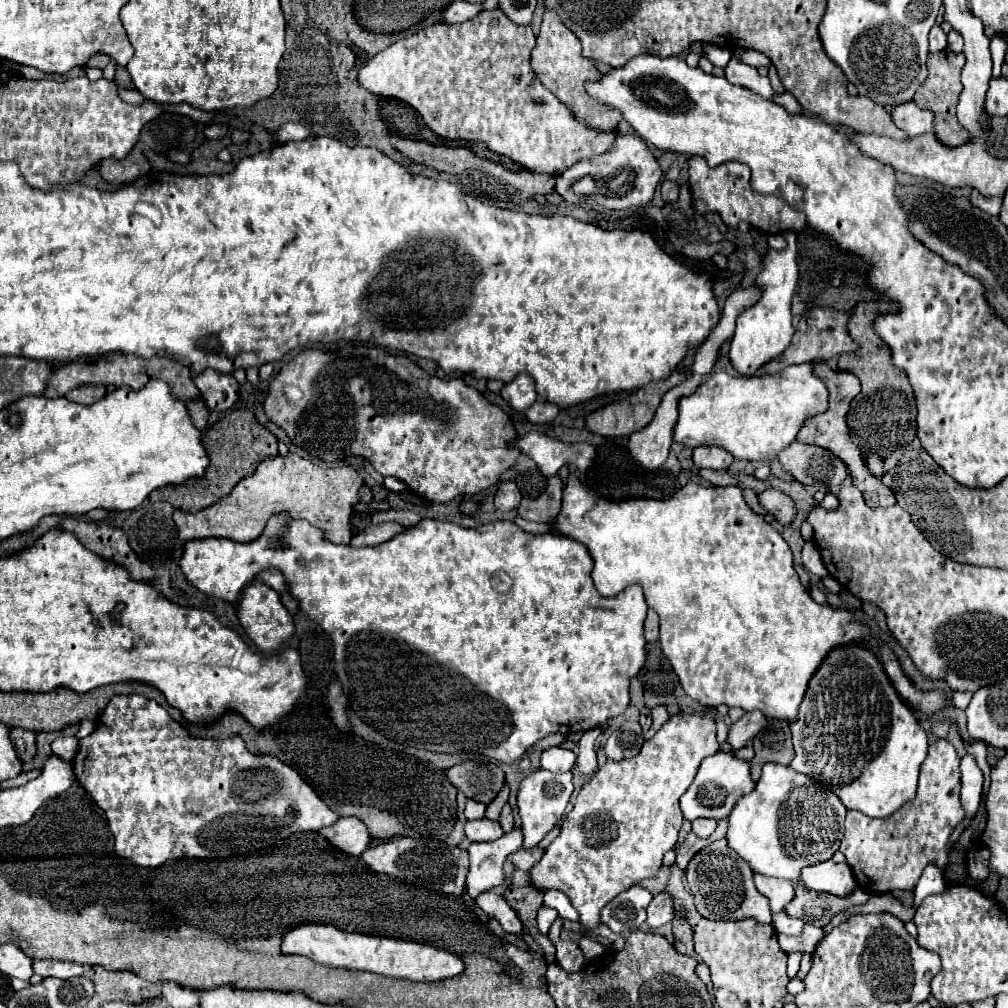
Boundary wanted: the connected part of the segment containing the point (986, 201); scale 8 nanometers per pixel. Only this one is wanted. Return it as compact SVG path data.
M971 189L971 195L969 195L971 205L975 205L977 209L983 209L983 211L989 213L989 215L999 215L1001 199L1003 199L1003 197L983 197L977 189Z

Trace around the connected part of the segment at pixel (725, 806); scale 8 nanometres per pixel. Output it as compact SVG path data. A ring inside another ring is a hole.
M717 751L715 755L703 759L695 781L681 797L681 811L687 821L695 821L697 817L725 819L731 813L737 799L751 793L753 789L755 789L755 783L749 773L749 761L743 761L729 751Z

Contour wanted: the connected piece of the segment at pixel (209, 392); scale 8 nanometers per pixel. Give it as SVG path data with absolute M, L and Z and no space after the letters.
M207 369L193 375L193 381L201 393L201 399L211 411L225 411L239 399L239 383L233 379L233 375Z

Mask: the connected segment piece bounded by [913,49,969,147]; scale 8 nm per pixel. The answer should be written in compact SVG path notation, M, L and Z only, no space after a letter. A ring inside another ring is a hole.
M941 49L937 53L929 53L927 57L927 79L923 81L923 85L919 87L919 93L915 93L913 101L935 113L935 137L939 141L943 141L943 145L947 147L959 147L963 143L967 143L967 129L963 129L963 125L959 125L957 115L955 115L955 107L957 107L957 99L961 93L961 69L963 69L963 53L953 53L951 49Z

